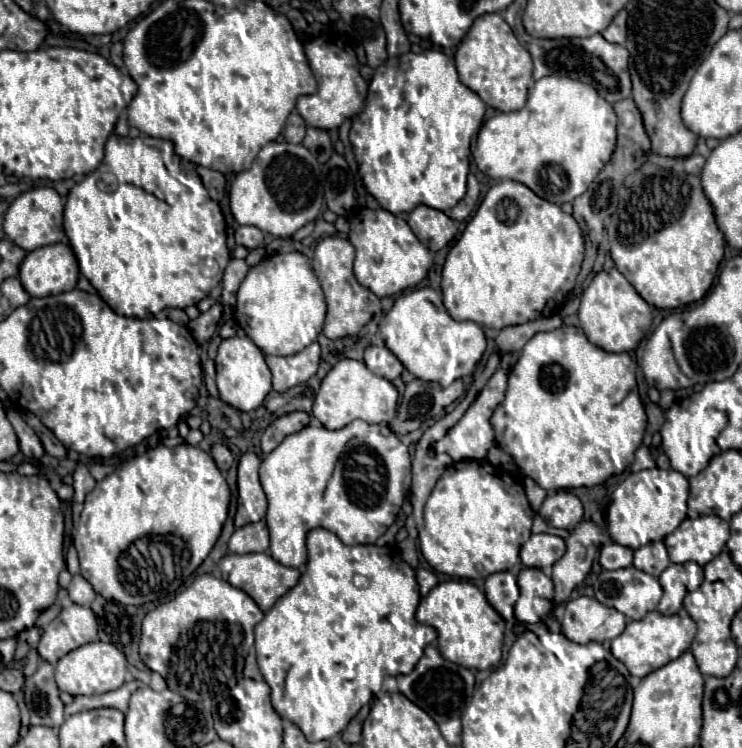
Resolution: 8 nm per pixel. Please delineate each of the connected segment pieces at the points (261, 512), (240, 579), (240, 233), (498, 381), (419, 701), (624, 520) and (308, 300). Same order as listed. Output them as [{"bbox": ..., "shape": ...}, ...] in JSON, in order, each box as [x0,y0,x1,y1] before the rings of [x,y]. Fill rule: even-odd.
[{"bbox":[234,453,268,527],"shape":[[[244,453],[237,467],[238,505],[234,524],[242,527],[255,523],[266,515],[268,501],[259,478],[261,459],[256,453]],[[262,499],[262,508],[258,500]]]},{"bbox":[218,553,300,613],"shape":[[[248,553],[248,555],[226,555],[220,559],[218,563],[220,571],[222,571],[222,579],[228,581],[230,585],[246,591],[256,603],[258,607],[266,613],[290,587],[294,587],[294,583],[298,583],[300,579],[300,571],[292,569],[292,567],[284,567],[278,561],[274,561],[268,553]]]},{"bbox":[236,227,264,249],"shape":[[[238,227],[236,229],[236,243],[246,249],[256,249],[264,243],[264,233],[256,227]]]},{"bbox":[436,369,508,461],"shape":[[[498,369],[492,375],[492,379],[486,383],[486,387],[480,391],[480,395],[476,397],[476,401],[470,405],[470,409],[464,413],[464,417],[446,433],[446,437],[442,441],[436,443],[436,449],[448,453],[454,461],[484,459],[486,453],[488,453],[488,449],[494,445],[494,427],[490,423],[490,417],[496,411],[498,403],[502,403],[506,387],[508,387],[508,371]]]},{"bbox":[398,645,474,723],"shape":[[[432,645],[426,647],[422,659],[416,663],[412,673],[398,677],[400,693],[404,693],[412,703],[422,707],[436,723],[444,723],[448,719],[454,719],[454,717],[462,715],[462,711],[468,705],[466,687],[472,687],[472,691],[474,691],[474,675],[472,675],[472,671],[468,671],[466,667],[460,667],[456,663],[446,661],[438,653],[438,649],[434,649]]]},{"bbox":[606,469,688,549],"shape":[[[644,469],[630,473],[611,494],[606,531],[612,541],[630,549],[664,539],[686,519],[688,479],[672,469]]]},{"bbox":[236,253,326,355],"shape":[[[280,253],[266,257],[258,265],[250,267],[246,279],[238,289],[238,305],[236,305],[236,321],[248,333],[248,337],[266,353],[266,355],[294,355],[316,341],[322,331],[326,317],[326,301],[322,295],[322,287],[318,287],[318,279],[312,271],[312,263],[302,253]]]}]

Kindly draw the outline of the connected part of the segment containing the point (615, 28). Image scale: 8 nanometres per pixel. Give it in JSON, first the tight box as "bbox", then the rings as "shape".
{"bbox":[602,11,626,45],"shape":[[[620,11],[616,17],[614,17],[614,21],[602,31],[602,37],[606,39],[606,41],[610,41],[610,43],[618,43],[618,45],[622,45],[624,41],[626,41],[626,11]]]}

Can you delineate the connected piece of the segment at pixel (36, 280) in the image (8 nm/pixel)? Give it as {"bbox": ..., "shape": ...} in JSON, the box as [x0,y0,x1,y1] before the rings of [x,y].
{"bbox":[20,243,78,297],"shape":[[[64,243],[38,247],[20,265],[20,281],[30,297],[72,291],[78,281],[78,261]]]}

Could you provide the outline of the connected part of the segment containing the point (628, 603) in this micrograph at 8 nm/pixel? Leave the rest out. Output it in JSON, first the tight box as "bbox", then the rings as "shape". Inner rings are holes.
{"bbox":[594,567,662,621],"shape":[[[624,567],[602,571],[594,583],[594,597],[602,605],[624,613],[626,619],[638,621],[658,607],[662,587],[652,575],[636,567]]]}

